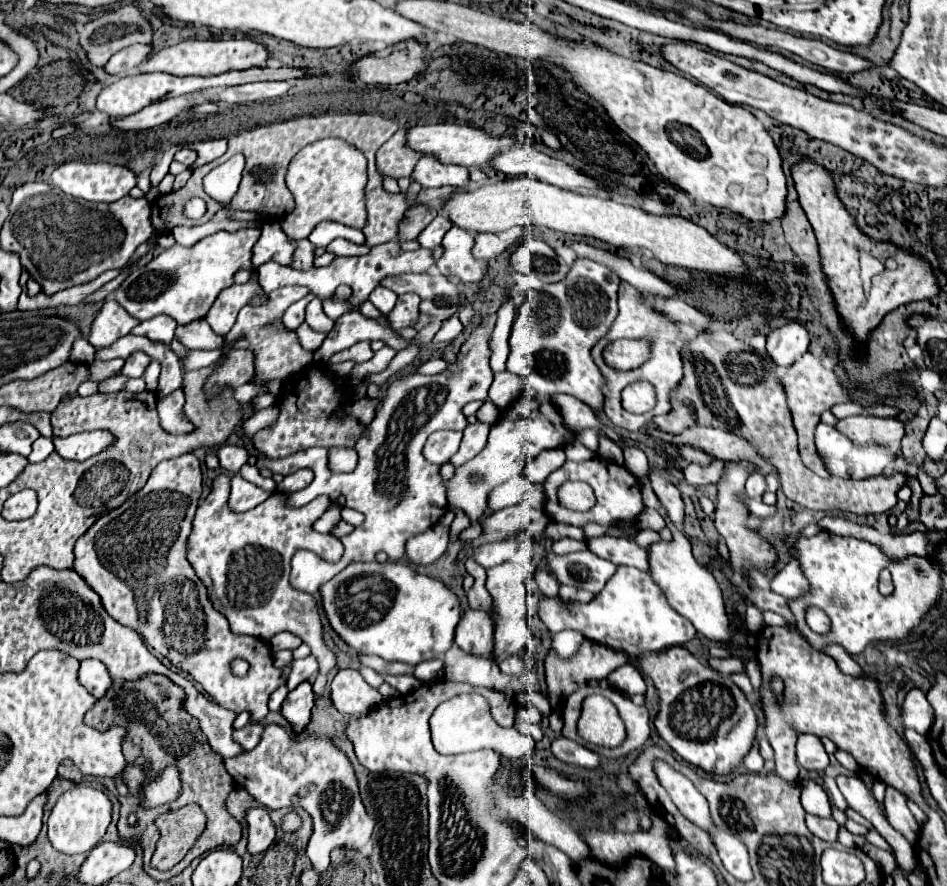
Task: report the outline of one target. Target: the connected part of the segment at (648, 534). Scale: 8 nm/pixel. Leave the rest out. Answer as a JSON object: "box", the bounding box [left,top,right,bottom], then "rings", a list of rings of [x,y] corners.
{"box":[636,530,660,550],"rings":[[[640,530],[638,536],[636,536],[636,542],[638,542],[640,546],[646,546],[646,550],[648,550],[648,546],[650,546],[652,542],[658,542],[658,540],[660,540],[660,536],[658,536],[658,532],[654,532],[654,530]]]}

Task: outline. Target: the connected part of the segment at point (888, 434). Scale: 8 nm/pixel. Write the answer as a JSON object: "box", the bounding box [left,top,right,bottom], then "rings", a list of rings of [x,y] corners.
{"box":[836,416,904,450],"rings":[[[848,416],[836,422],[836,430],[856,442],[856,446],[868,446],[868,442],[880,442],[880,446],[892,446],[900,450],[900,440],[904,436],[904,424],[894,418],[874,418],[874,416]]]}

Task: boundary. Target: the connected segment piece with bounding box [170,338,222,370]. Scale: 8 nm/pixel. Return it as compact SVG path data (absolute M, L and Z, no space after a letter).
M178 338L172 340L170 348L182 358L186 370L198 370L204 366L212 366L222 356L222 352L214 352L214 350L188 350L178 342Z

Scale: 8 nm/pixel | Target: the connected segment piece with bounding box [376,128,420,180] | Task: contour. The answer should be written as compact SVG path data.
M400 128L378 152L376 152L376 168L380 172L382 178L390 176L390 178L402 178L402 176L410 176L414 170L414 162L420 158L416 152L406 150L404 136L406 128Z

